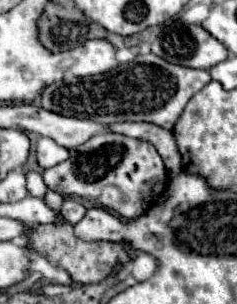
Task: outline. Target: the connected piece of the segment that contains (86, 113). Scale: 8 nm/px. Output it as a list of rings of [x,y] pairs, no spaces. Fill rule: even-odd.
[[[146,54],[146,56],[138,56],[130,64],[120,64],[116,70],[106,72],[106,74],[86,76],[86,78],[66,76],[60,82],[46,86],[42,90],[42,108],[62,114],[62,116],[88,118],[102,124],[114,124],[110,126],[112,132],[118,132],[130,138],[148,140],[150,144],[154,144],[154,148],[162,156],[170,178],[174,178],[184,168],[182,168],[182,158],[180,158],[176,140],[170,130],[174,128],[188,100],[198,90],[202,90],[208,82],[210,82],[208,70],[194,70],[194,68],[170,64],[164,58]],[[158,76],[160,76],[160,82],[158,82]],[[116,122],[124,122],[124,124],[116,124]],[[148,122],[156,126],[150,126]]]

